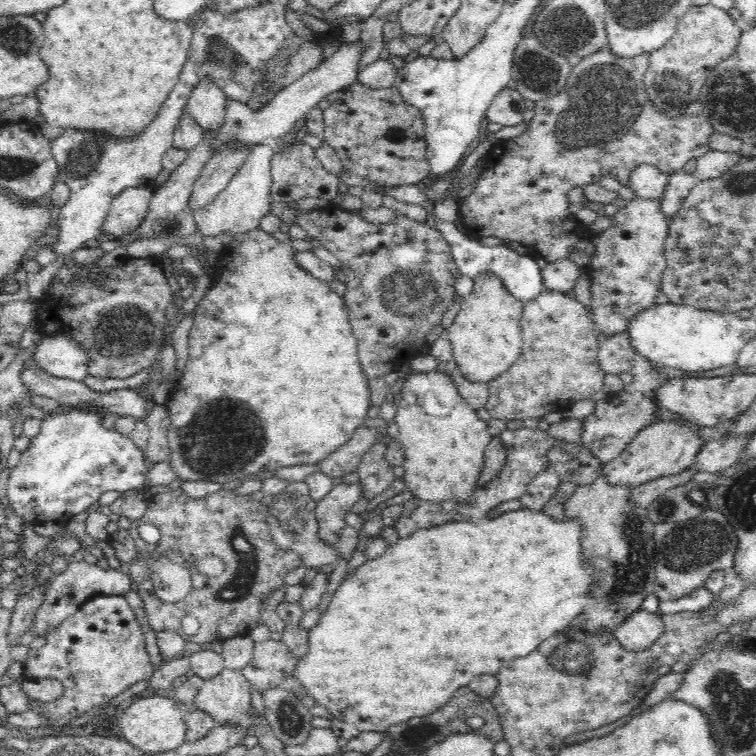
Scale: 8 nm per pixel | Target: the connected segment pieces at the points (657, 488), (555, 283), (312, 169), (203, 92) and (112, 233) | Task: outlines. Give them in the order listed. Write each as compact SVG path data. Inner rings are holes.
M690 468L689 470L684 470L682 475L679 475L678 477L667 477L632 488L630 489L630 494L628 494L628 500L630 500L630 503L638 509L646 509L656 502L656 499L660 497L660 494L664 494L666 490L690 482L691 476L696 472L697 470Z
M569 258L557 260L556 262L548 263L544 270L541 270L541 277L543 278L544 287L549 290L556 292L564 292L570 293L572 288L576 285L578 278L582 274L582 270L580 270L581 266L578 266L574 261Z
M297 140L294 145L286 149L278 149L272 159L271 175L273 178L270 198L273 204L283 204L304 198L304 196L315 196L316 198L325 198L332 204L334 198L342 189L338 178L332 176L316 157L317 150L308 146L308 144Z
M203 81L194 88L186 113L205 134L214 133L224 124L227 102L228 99L220 88L210 81Z
M152 186L126 187L111 200L103 228L106 237L119 237L133 231L148 210L154 189Z

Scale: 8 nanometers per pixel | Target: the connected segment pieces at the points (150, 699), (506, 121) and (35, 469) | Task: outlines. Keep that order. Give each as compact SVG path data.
M169 692L140 696L124 705L121 718L118 720L121 736L139 748L142 753L171 751L185 741L187 729L185 718L190 709L172 698Z
M502 88L488 105L484 118L487 124L497 122L502 126L517 125L524 120L524 112L530 104L530 101L517 89Z
M70 407L48 413L41 419L38 432L24 451L18 462L11 468L7 485L7 495L14 507L15 515L32 524L51 521L66 524L83 512L91 511L94 503L108 491L126 494L143 489L147 484L149 463L145 451L138 448L131 436L121 435L114 429L105 428L104 420L109 416L104 411L92 407Z

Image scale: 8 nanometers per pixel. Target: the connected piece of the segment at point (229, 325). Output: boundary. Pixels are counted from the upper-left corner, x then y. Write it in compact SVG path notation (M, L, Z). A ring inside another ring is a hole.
M252 229L251 231L246 231L245 233L238 233L235 239L223 248L220 253L220 261L216 264L217 275L214 278L213 286L209 289L202 300L197 304L195 309L196 318L194 318L194 324L192 330L190 330L190 348L189 348L189 359L186 366L182 370L181 376L177 377L173 383L173 388L169 394L168 399L165 404L168 405L168 412L170 414L170 426L168 430L168 440L169 440L169 451L170 456L168 461L172 468L178 473L179 479L182 480L202 480L210 482L218 482L218 478L230 478L240 479L242 476L252 476L253 474L258 474L258 472L273 472L282 468L282 466L298 466L301 464L320 464L328 458L328 456L334 454L338 448L342 448L344 444L348 444L352 440L352 436L356 432L356 429L364 424L364 420L368 416L368 409L371 407L370 402L370 389L368 388L368 378L366 378L366 373L362 371L362 365L360 364L360 359L358 356L358 341L352 332L349 320L348 311L346 305L344 304L343 298L332 292L330 290L327 282L319 280L315 276L308 274L300 265L293 259L293 252L296 251L290 247L290 245L284 244L282 242L276 241L273 237L270 237L268 233L262 231L261 229Z

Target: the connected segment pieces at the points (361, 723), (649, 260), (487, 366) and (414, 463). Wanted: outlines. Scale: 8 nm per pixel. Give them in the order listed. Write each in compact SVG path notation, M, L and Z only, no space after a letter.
M528 509L518 510L513 512L508 512L507 514L498 516L494 519L482 518L480 521L476 523L470 523L467 521L447 523L440 526L435 526L432 528L421 528L416 529L414 532L411 532L406 538L399 538L394 542L394 544L390 545L390 548L384 552L384 554L380 554L378 558L369 558L362 565L356 567L353 571L348 571L348 573L344 576L344 579L340 586L338 586L338 590L335 590L330 598L330 602L328 602L324 611L321 612L321 616L318 618L318 622L312 626L312 629L307 630L308 632L308 650L301 656L297 657L297 661L294 667L294 676L296 680L300 682L300 684L308 690L308 694L320 704L324 708L327 708L331 714L333 714L334 719L338 719L344 722L352 723L359 732L383 732L387 731L388 728L394 726L395 724L400 724L404 722L404 720L410 720L412 716L426 716L426 714L430 714L430 712L434 712L436 708L440 708L446 700L450 700L452 696L454 696L454 692L458 690L458 688L462 688L462 686L466 686L466 684L470 684L472 680L476 677L484 676L484 674L498 674L498 670L508 662L508 660L514 660L514 658L518 658L518 656L528 656L530 652L534 652L544 640L548 640L548 636L552 636L554 632L560 632L560 630L564 630L564 626L580 612L580 610L584 610L584 614L587 614L589 610L594 608L593 604L595 600L589 598L589 594L586 596L582 596L586 590L588 590L591 586L588 586L590 582L593 583L593 568L589 568L588 570L592 570L592 572L586 572L586 570L582 570L580 566L585 566L585 564L580 564L582 559L582 549L580 549L580 527L576 523L572 523L571 521L566 520L566 522L556 522L552 521L552 519L548 518L546 514L543 512L532 512Z
M638 196L620 208L612 218L613 225L596 234L596 256L590 264L592 285L592 323L599 334L611 335L627 331L640 312L656 305L661 293L662 276L668 264L664 244L669 233L667 220L662 216L659 200Z
M482 274L474 281L474 290L461 299L461 308L456 313L448 333L445 335L452 345L453 360L459 366L461 375L470 382L488 384L502 376L520 356L523 344L521 316L524 302L514 298L504 287L504 283L491 274Z
M437 370L430 372L409 373L406 381L402 383L403 385L400 387L402 398L397 406L397 411L394 418L394 422L399 426L399 433L394 438L394 441L399 442L405 450L403 467L406 475L403 481L406 484L406 491L410 492L415 498L424 501L440 503L448 500L452 504L468 505L479 488L478 480L482 475L482 470L484 470L485 450L492 437L490 432L488 432L486 421L481 420L476 413L476 409L474 409L470 404L466 403L466 401L464 401L464 399L458 395L458 391L456 391L452 380L448 375L446 375L446 373L442 373L441 371Z

